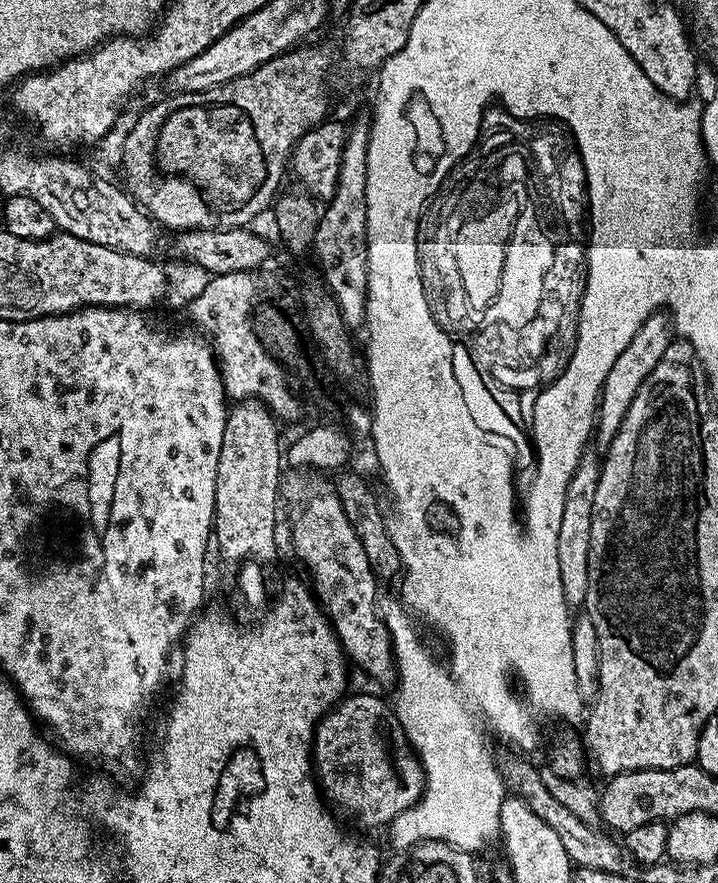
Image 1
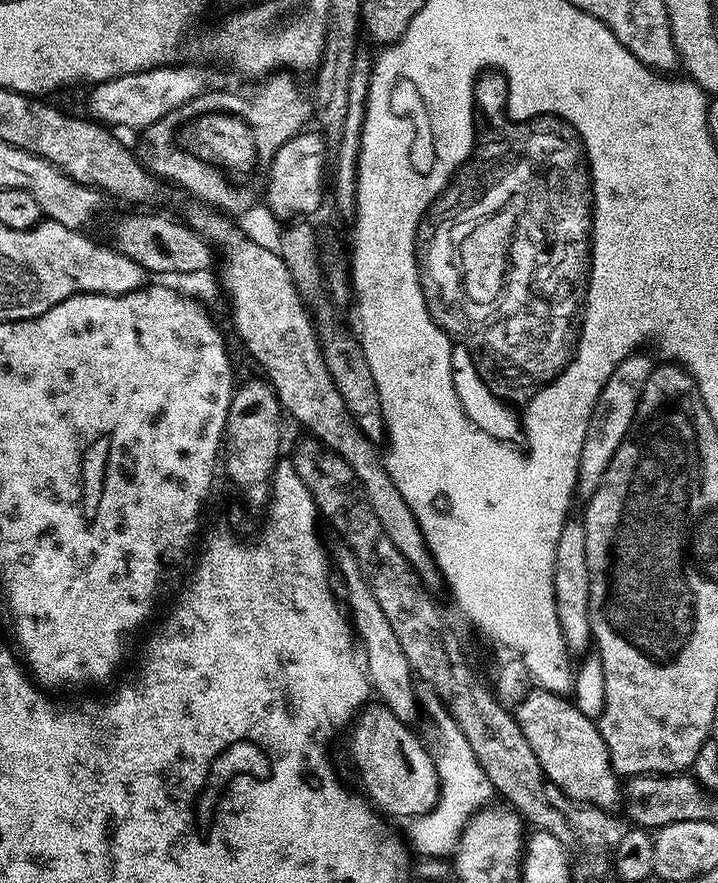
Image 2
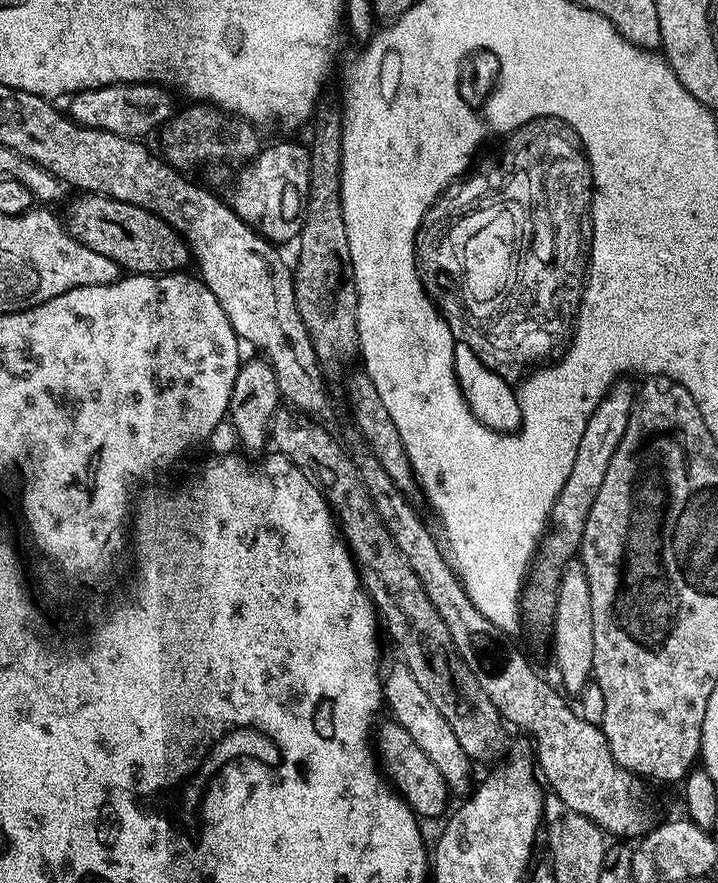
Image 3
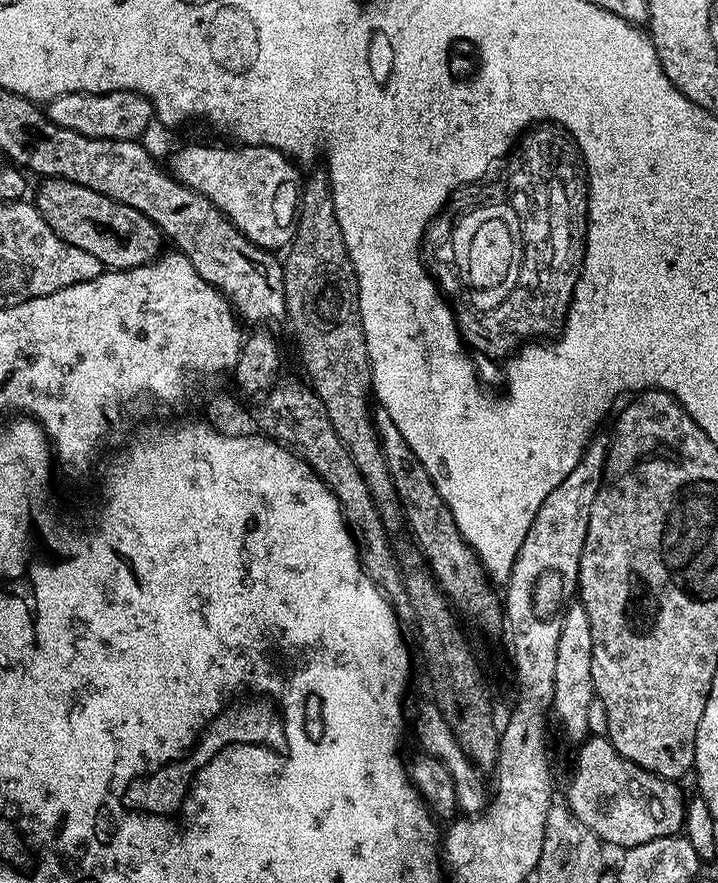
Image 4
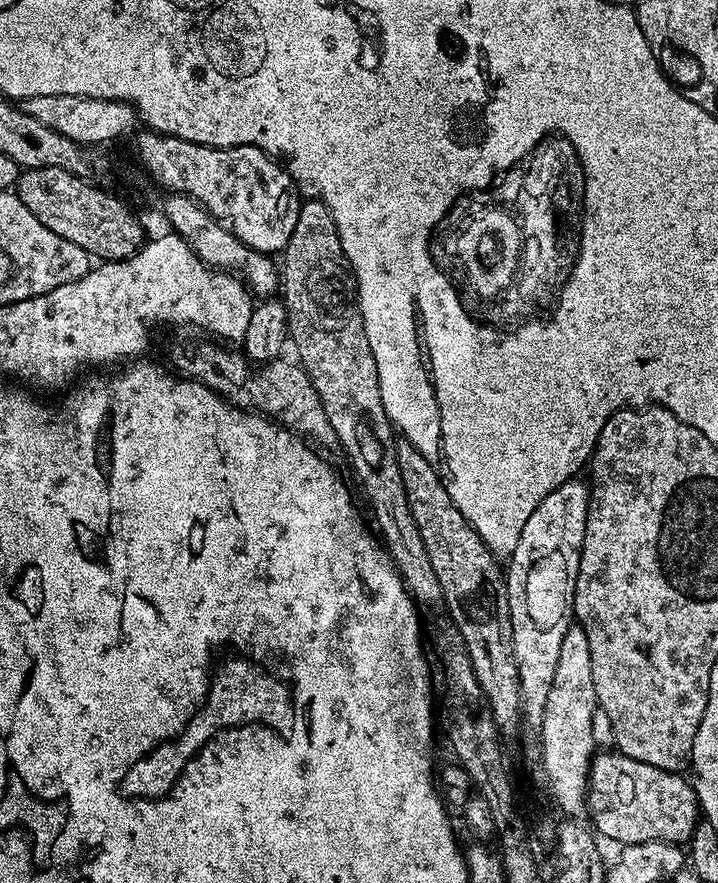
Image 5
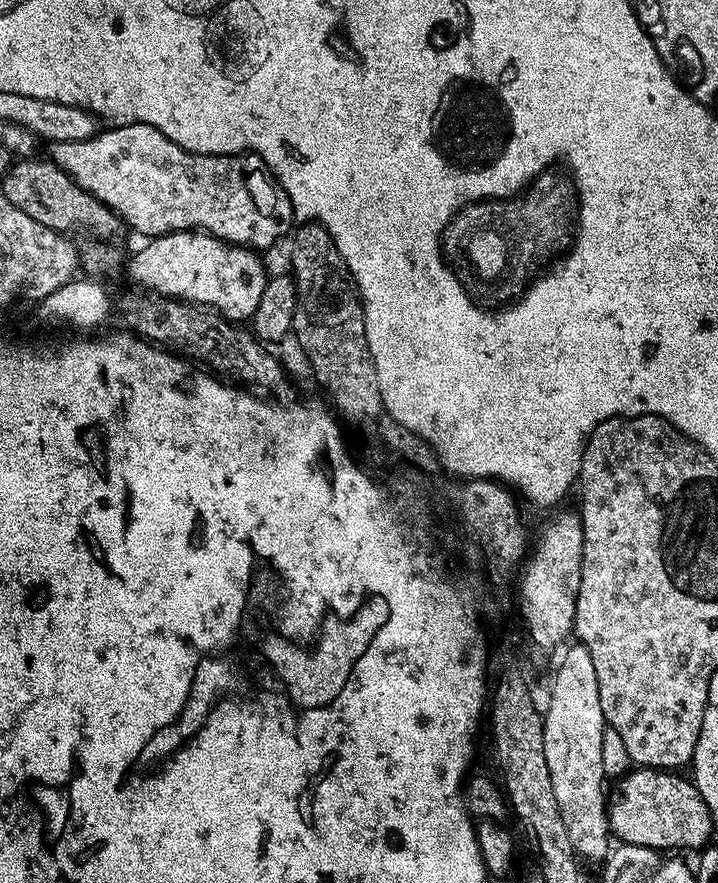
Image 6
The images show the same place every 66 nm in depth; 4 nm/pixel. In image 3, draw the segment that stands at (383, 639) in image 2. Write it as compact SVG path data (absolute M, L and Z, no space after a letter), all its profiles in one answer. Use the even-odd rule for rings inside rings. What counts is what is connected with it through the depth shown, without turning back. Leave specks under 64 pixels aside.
M396 662L388 673L385 671L382 683L384 704L392 711L389 712L391 719L395 720L398 726L402 726L402 730L406 730L406 734L410 734L410 738L414 738L415 744L422 749L422 754L426 754L426 758L430 758L430 762L438 766L438 774L442 774L442 778L448 784L449 793L456 795L457 792L460 798L467 797L474 788L474 779L472 780L474 761L466 754L466 750L462 750L454 730L450 730L450 722L442 718L438 706L430 702L426 690L418 686L414 674L410 674L410 670L404 663Z

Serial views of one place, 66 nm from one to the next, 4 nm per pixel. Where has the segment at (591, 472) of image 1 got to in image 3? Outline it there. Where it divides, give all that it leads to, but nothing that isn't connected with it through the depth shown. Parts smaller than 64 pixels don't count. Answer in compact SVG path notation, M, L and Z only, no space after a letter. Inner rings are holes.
M573 558L560 575L550 635L552 656L556 659L556 668L560 671L561 682L564 683L563 691L579 694L593 679L594 666L594 610L590 610L590 582L586 582L586 570L579 558Z

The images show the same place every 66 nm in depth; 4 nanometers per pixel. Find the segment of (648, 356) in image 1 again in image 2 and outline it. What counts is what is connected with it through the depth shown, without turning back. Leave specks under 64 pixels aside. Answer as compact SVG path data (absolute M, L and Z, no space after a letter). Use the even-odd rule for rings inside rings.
M636 350L631 356L618 362L618 366L614 366L614 374L606 378L606 386L602 386L598 402L594 402L594 410L586 426L586 438L582 441L582 458L578 458L578 466L575 469L577 497L590 497L598 490L598 486L602 486L602 478L606 478L606 470L610 470L610 462L614 454L618 454L618 446L622 446L634 422L642 390L646 390L646 382L650 379L654 367L654 361L646 353L644 350Z

